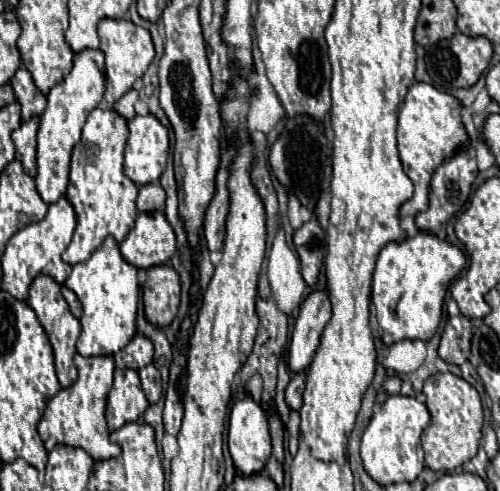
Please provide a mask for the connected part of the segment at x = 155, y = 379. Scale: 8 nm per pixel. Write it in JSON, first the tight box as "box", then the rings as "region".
{"box":[139,365,161,405],"region":[[[147,365],[145,369],[139,371],[139,377],[141,377],[147,401],[151,405],[157,403],[161,399],[161,375],[159,375],[159,371],[153,365]]]}

